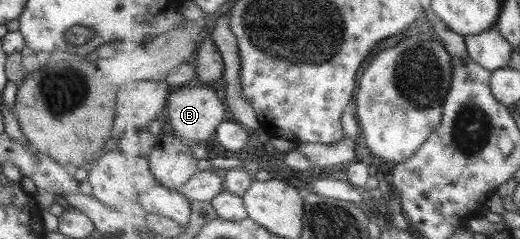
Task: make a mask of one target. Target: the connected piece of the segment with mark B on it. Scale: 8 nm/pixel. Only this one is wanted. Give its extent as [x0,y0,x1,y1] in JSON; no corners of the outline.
[163,82,226,143]

